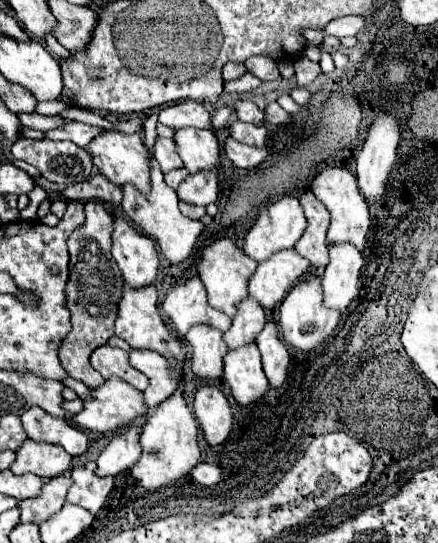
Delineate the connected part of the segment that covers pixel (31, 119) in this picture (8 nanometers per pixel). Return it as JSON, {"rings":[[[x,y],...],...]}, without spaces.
{"rings":[[[33,112],[33,114],[17,114],[17,116],[19,116],[19,122],[23,126],[39,130],[39,132],[47,132],[47,130],[51,130],[51,128],[61,126],[63,122],[67,122],[67,120],[59,118],[59,116],[41,116],[37,112]]]}

